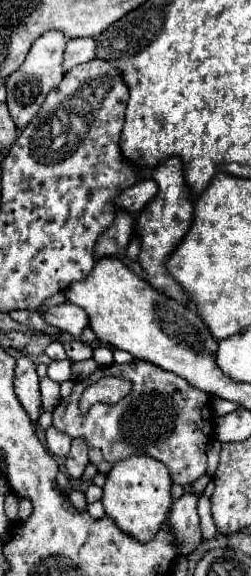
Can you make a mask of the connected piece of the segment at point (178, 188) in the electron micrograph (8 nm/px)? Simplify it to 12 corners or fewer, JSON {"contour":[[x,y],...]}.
{"contour":[[179,157],[153,169],[155,199],[135,219],[139,263],[165,297],[187,305],[165,269],[189,231]]}

